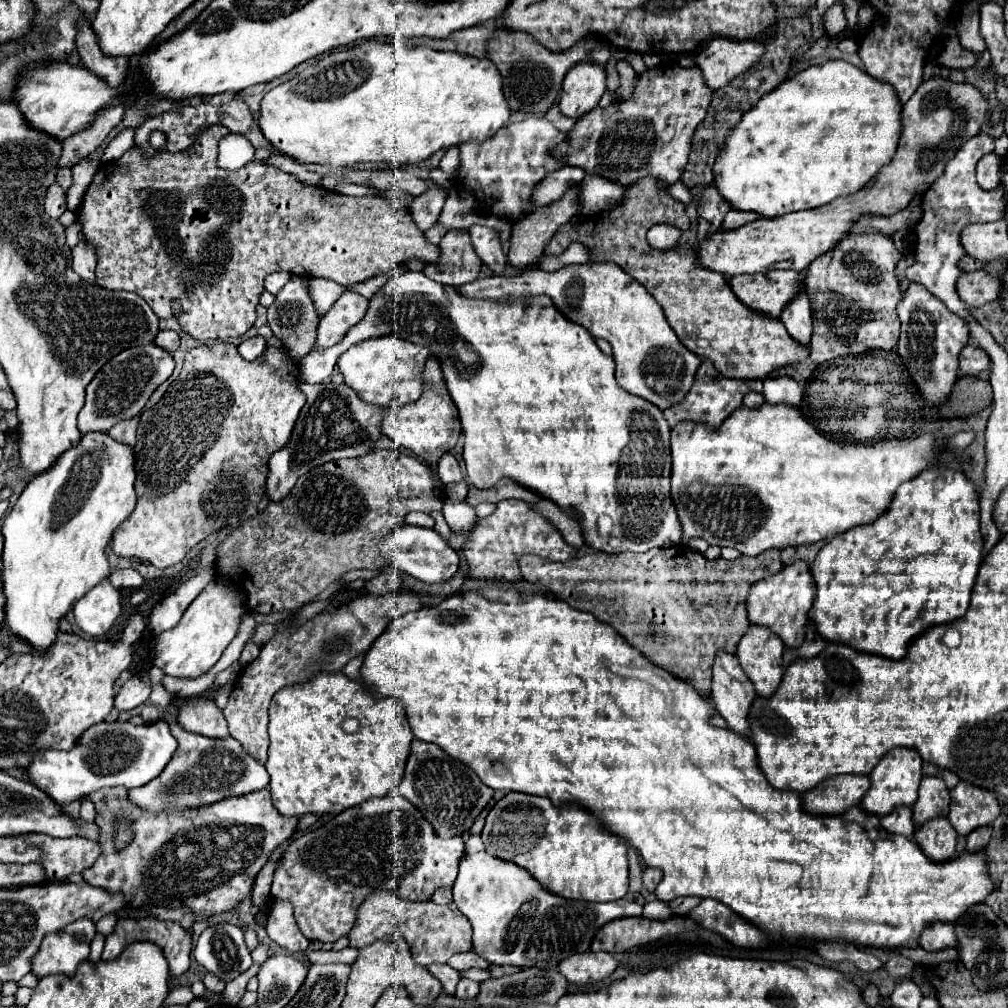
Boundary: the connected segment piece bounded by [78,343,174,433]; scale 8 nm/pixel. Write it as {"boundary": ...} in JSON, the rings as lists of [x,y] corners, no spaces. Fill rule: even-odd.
{"boundary":[[[154,343],[124,349],[114,359],[110,359],[100,373],[92,379],[86,389],[86,405],[78,415],[78,427],[82,433],[90,431],[108,431],[124,419],[132,419],[142,411],[150,395],[162,385],[174,371],[174,359],[168,351],[156,347]]]}

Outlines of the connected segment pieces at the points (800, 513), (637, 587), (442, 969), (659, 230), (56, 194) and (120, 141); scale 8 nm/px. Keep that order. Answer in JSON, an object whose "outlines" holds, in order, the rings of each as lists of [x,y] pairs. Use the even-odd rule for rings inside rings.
{"outlines":[[[[764,403],[756,409],[748,409],[748,407],[740,407],[736,409],[724,423],[722,427],[708,427],[704,423],[678,423],[672,429],[672,499],[682,523],[682,531],[684,531],[684,541],[688,543],[688,539],[692,537],[702,537],[706,539],[710,545],[718,545],[718,547],[736,547],[742,555],[748,557],[756,557],[768,549],[786,549],[786,547],[798,547],[798,545],[812,545],[816,541],[840,535],[852,527],[858,525],[868,525],[874,523],[884,511],[888,511],[890,503],[892,503],[892,495],[896,495],[896,489],[900,487],[900,483],[914,479],[918,473],[922,473],[926,467],[930,467],[940,453],[944,451],[944,443],[938,443],[934,435],[926,433],[926,435],[914,435],[914,437],[892,437],[892,439],[878,439],[874,443],[846,443],[846,441],[838,441],[834,437],[826,437],[824,433],[816,431],[816,427],[812,423],[808,423],[804,419],[804,415],[788,405],[788,403],[778,403],[778,405],[770,405]]],[[[686,545],[670,549],[650,549],[646,553],[618,553],[604,555],[600,551],[588,553],[584,557],[570,559],[568,563],[556,563],[550,559],[540,559],[538,555],[522,555],[520,573],[524,581],[544,585],[562,597],[570,607],[582,609],[598,617],[600,621],[614,627],[626,641],[642,651],[650,663],[664,667],[676,679],[690,683],[700,695],[710,695],[712,663],[718,651],[736,653],[736,647],[750,627],[744,599],[750,589],[748,577],[740,575],[740,561],[714,559],[708,561],[702,553],[692,551]]],[[[432,963],[432,965],[428,965],[428,971],[442,983],[442,989],[448,995],[454,995],[456,983],[460,979],[460,973],[456,969],[452,969],[450,965],[444,965],[444,963]]],[[[660,223],[660,225],[654,225],[652,229],[649,229],[646,237],[649,245],[654,249],[668,250],[678,243],[680,233],[682,233],[680,229]]],[[[52,183],[52,187],[48,187],[44,207],[46,207],[46,215],[50,215],[52,219],[58,219],[66,211],[66,197],[58,183]]],[[[124,129],[118,137],[114,137],[114,139],[110,141],[110,145],[106,147],[104,155],[102,155],[102,163],[110,163],[110,161],[116,161],[118,157],[122,157],[122,155],[132,147],[134,133],[134,129]]]]}

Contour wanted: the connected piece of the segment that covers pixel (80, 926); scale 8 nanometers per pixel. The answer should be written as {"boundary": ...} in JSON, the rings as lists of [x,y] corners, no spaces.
{"boundary":[[[78,919],[78,921],[70,923],[68,927],[56,931],[52,935],[46,935],[42,939],[40,951],[32,957],[32,971],[30,973],[34,977],[38,977],[38,979],[42,979],[46,975],[58,975],[58,973],[72,977],[74,971],[76,971],[76,967],[82,961],[88,959],[88,955],[90,955],[90,943],[92,943],[94,935],[96,935],[96,927],[94,927],[94,923],[90,919]]]}

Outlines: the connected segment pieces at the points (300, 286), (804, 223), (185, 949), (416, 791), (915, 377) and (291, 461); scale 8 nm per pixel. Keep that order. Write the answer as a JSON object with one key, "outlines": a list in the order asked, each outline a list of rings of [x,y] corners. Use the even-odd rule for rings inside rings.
{"outlines":[[[[292,277],[276,293],[276,301],[268,307],[268,325],[274,331],[274,335],[282,341],[282,349],[286,351],[286,355],[292,357],[294,363],[298,363],[304,355],[310,353],[310,349],[316,343],[318,311],[316,311],[314,301],[308,293],[308,277]]],[[[940,77],[924,81],[912,99],[902,105],[902,131],[896,155],[864,189],[834,199],[824,207],[796,211],[776,219],[756,219],[736,231],[718,231],[702,243],[698,261],[726,277],[764,273],[770,269],[804,271],[816,257],[832,251],[832,247],[852,231],[862,215],[894,215],[908,207],[912,195],[928,189],[944,173],[946,163],[956,155],[956,151],[980,131],[986,111],[986,99],[972,85],[950,83]]],[[[146,917],[146,919],[120,919],[116,925],[116,931],[112,935],[106,937],[106,945],[104,945],[104,953],[102,953],[102,961],[112,961],[118,959],[120,953],[136,941],[150,941],[154,945],[158,945],[170,965],[170,977],[178,977],[182,973],[188,971],[190,967],[190,951],[192,951],[192,937],[186,929],[180,927],[180,923],[172,923],[172,921],[160,921],[154,917]]],[[[418,739],[412,741],[406,773],[396,789],[408,801],[412,801],[412,805],[418,807],[418,811],[424,815],[424,819],[432,823],[436,835],[442,839],[458,837],[470,831],[474,819],[494,795],[494,791],[486,787],[470,767],[466,767],[458,759],[448,757],[438,745]]],[[[912,283],[904,293],[902,301],[898,303],[898,315],[902,321],[902,333],[896,351],[902,357],[912,383],[918,387],[928,407],[944,405],[958,379],[958,355],[968,345],[968,323],[948,311],[944,303],[920,283]]],[[[330,381],[318,383],[318,385],[300,383],[300,391],[304,391],[304,395],[306,395],[306,405],[300,411],[292,437],[290,437],[288,445],[282,447],[280,451],[276,451],[268,461],[266,495],[274,503],[284,499],[292,491],[292,487],[300,475],[308,473],[310,469],[314,469],[318,465],[334,461],[334,459],[360,457],[360,455],[372,451],[372,443],[378,441],[382,435],[380,421],[384,419],[386,411],[380,407],[362,403],[358,399],[358,395],[344,383],[342,385],[334,385]]]]}

